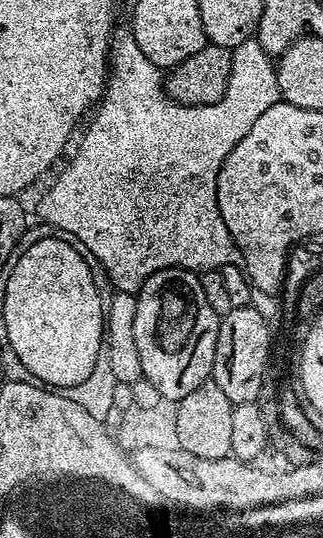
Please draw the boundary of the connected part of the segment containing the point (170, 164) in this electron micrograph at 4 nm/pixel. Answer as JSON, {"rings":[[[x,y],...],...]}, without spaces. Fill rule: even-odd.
{"rings":[[[115,26],[114,32],[110,34],[110,62],[106,77],[106,91],[89,116],[90,124],[88,124],[89,119],[85,124],[86,132],[83,133],[82,140],[79,141],[78,148],[75,149],[74,156],[70,159],[70,164],[59,173],[58,180],[43,193],[42,204],[39,205],[38,211],[42,214],[44,222],[51,223],[58,230],[55,232],[65,233],[99,268],[102,266],[106,270],[106,275],[110,278],[111,288],[114,291],[137,293],[144,285],[144,281],[148,281],[148,277],[152,277],[152,273],[163,271],[169,267],[182,267],[185,271],[201,273],[219,270],[224,265],[241,264],[242,255],[238,252],[238,246],[228,233],[228,225],[224,225],[224,217],[220,217],[220,205],[216,197],[216,181],[220,173],[220,165],[224,165],[224,157],[228,157],[228,153],[232,153],[232,149],[236,149],[236,141],[240,141],[240,137],[244,137],[244,133],[248,133],[248,129],[252,129],[252,125],[256,125],[256,121],[259,119],[260,113],[264,113],[264,109],[272,109],[272,105],[276,105],[280,101],[280,96],[278,94],[278,68],[275,60],[262,48],[258,38],[249,39],[232,48],[230,60],[232,69],[230,70],[228,89],[220,102],[203,107],[186,107],[183,103],[177,103],[171,95],[166,93],[163,72],[156,65],[152,65],[152,61],[148,61],[148,57],[144,57],[144,53],[140,53],[140,45],[136,45],[129,26]]]}

